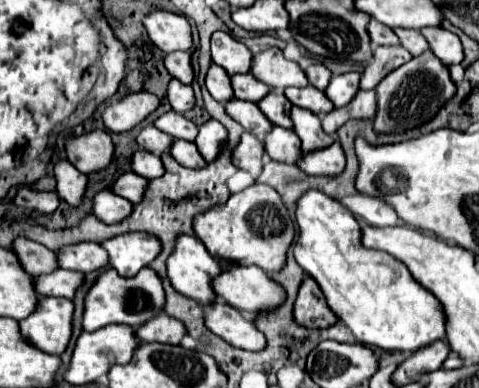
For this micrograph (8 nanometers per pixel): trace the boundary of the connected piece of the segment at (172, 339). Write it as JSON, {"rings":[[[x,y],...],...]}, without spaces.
{"rings":[[[162,315],[162,317],[154,317],[148,323],[144,323],[136,335],[142,341],[158,341],[158,343],[168,343],[168,345],[180,345],[180,341],[186,337],[186,327],[182,325],[182,321],[170,317],[170,315]]]}

